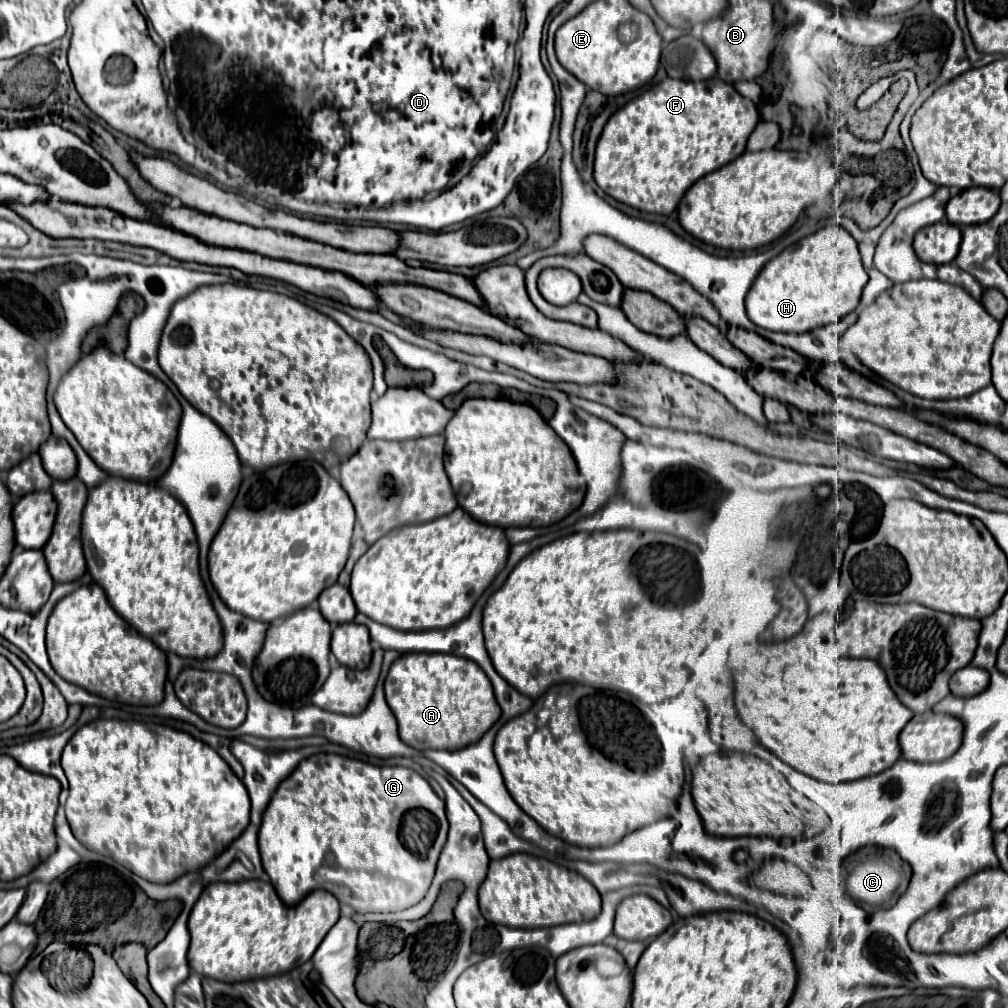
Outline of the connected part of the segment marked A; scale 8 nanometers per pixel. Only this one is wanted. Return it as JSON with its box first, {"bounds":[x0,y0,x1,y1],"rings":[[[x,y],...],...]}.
{"bounds":[385,653,501,751],"rings":[[[403,653],[387,673],[385,697],[399,723],[399,737],[419,751],[461,749],[469,743],[475,743],[483,733],[491,729],[491,725],[501,715],[501,709],[493,695],[491,681],[485,677],[483,669],[465,657],[445,653]]]}

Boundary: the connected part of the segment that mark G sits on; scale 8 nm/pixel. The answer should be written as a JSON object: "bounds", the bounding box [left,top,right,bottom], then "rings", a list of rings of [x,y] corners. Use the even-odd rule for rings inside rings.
{"bounds":[259,753,445,913],"rings":[[[317,753],[317,755],[311,755],[309,759],[301,761],[297,765],[297,769],[277,787],[269,807],[263,813],[263,823],[259,827],[259,853],[261,853],[263,869],[267,871],[269,879],[271,879],[271,885],[277,889],[277,895],[281,897],[281,901],[285,905],[297,905],[297,901],[301,901],[307,893],[313,891],[311,887],[323,887],[325,891],[333,893],[341,903],[347,903],[353,911],[359,911],[359,913],[367,913],[367,911],[373,911],[373,913],[401,911],[401,909],[407,909],[407,907],[415,905],[417,901],[421,901],[425,897],[425,893],[427,893],[427,889],[433,881],[433,875],[435,875],[435,863],[437,863],[441,845],[433,847],[433,843],[431,843],[433,835],[435,835],[433,831],[437,831],[437,817],[433,813],[445,813],[445,803],[437,797],[437,793],[431,789],[431,785],[417,771],[407,769],[407,767],[375,767],[375,765],[363,763],[359,759],[349,759],[349,757],[341,757],[341,755],[333,755],[333,753]],[[399,823],[401,823],[401,839],[403,839],[403,845],[407,849],[401,845],[399,835],[397,835]],[[427,851],[429,851],[429,857],[425,857],[425,859],[419,857],[419,855],[413,855],[413,853],[427,853]]]}

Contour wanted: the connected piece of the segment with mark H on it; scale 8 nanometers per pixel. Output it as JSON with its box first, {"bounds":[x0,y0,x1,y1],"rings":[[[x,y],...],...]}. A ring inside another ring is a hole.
{"bounds":[745,225,867,333],"rings":[[[827,225],[787,247],[761,269],[745,299],[747,315],[757,327],[769,331],[805,333],[851,313],[859,305],[867,279],[853,237],[841,225]]]}

